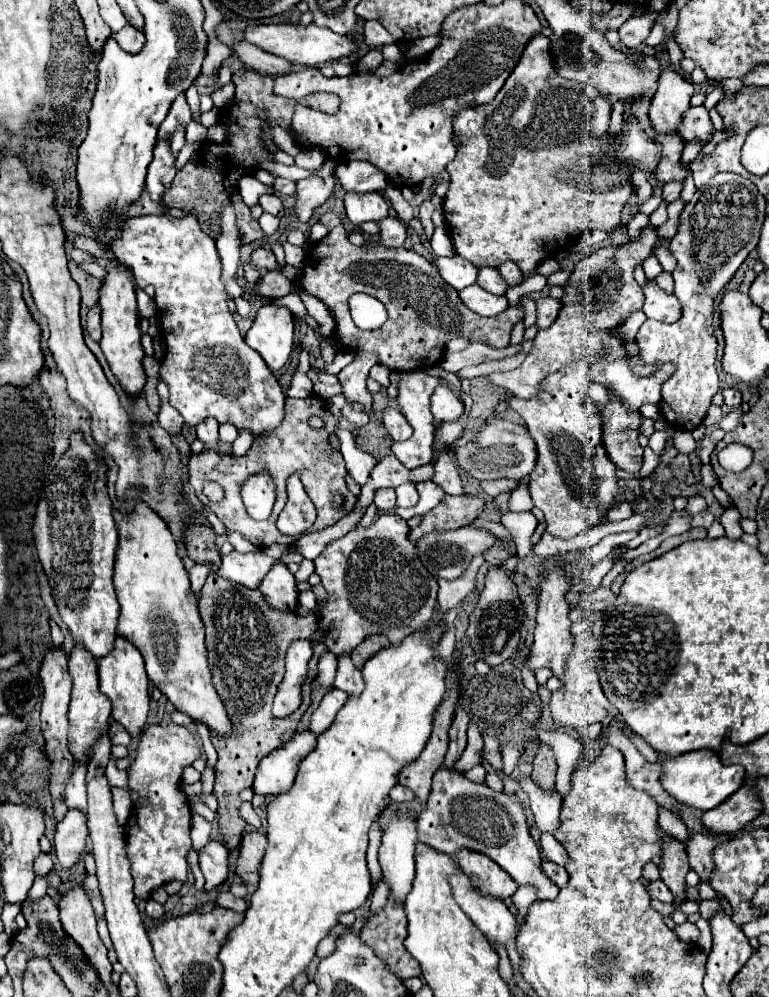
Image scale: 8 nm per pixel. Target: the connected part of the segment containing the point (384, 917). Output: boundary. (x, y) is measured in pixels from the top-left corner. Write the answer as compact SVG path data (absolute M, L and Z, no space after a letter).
M388 901L384 911L370 917L360 931L360 939L372 947L384 965L402 981L422 975L418 961L404 947L406 923L404 905Z

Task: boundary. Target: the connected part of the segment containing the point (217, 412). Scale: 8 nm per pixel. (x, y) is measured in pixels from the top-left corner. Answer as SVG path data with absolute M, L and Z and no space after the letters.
M146 215L132 217L122 225L122 233L114 239L112 249L116 257L130 267L134 281L144 289L152 285L156 289L156 305L162 327L162 339L166 353L162 359L162 377L170 387L170 405L184 417L184 423L196 427L208 417L214 417L220 425L232 423L236 429L248 429L254 439L270 433L284 421L286 395L272 375L264 359L244 343L236 321L230 313L230 295L222 283L222 263L214 245L214 237L206 233L194 215L176 219L172 215Z

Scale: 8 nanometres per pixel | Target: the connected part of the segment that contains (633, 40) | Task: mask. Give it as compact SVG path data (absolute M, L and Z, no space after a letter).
M646 11L646 13L640 15L640 17L628 19L628 21L618 29L620 41L622 41L626 47L636 49L636 47L642 45L642 43L646 41L646 37L650 35L654 21L656 21L656 13L652 13L652 11Z

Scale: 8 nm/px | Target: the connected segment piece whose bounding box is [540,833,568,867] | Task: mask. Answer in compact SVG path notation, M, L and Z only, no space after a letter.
M548 833L542 835L540 845L542 845L542 851L544 851L546 859L550 859L550 861L562 865L562 867L568 863L568 855L566 855L564 847L554 839L554 835L548 835Z

